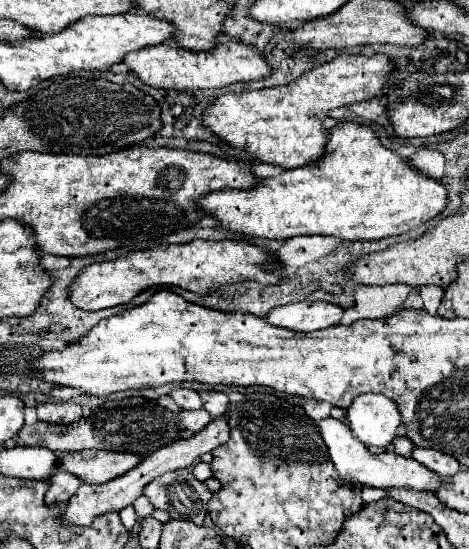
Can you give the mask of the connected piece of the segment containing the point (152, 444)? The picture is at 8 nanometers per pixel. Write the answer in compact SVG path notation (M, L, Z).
M143 396L129 398L107 398L91 416L81 418L73 424L47 424L37 422L33 426L23 426L17 434L17 442L23 446L39 446L53 452L73 452L83 448L131 452L135 456L149 456L161 446L179 438L179 416L177 412L159 406L155 400Z

